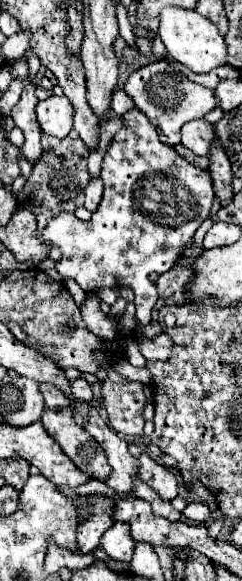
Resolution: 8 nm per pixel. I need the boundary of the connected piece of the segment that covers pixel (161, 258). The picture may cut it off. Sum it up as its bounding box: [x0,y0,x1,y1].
[42,108,214,324]

